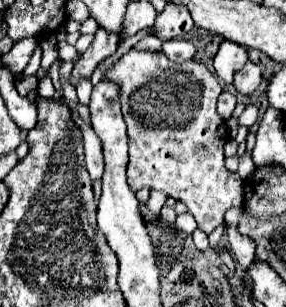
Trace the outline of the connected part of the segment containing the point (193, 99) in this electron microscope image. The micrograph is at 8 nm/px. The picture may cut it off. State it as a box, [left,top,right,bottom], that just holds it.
[105,49,243,235]

